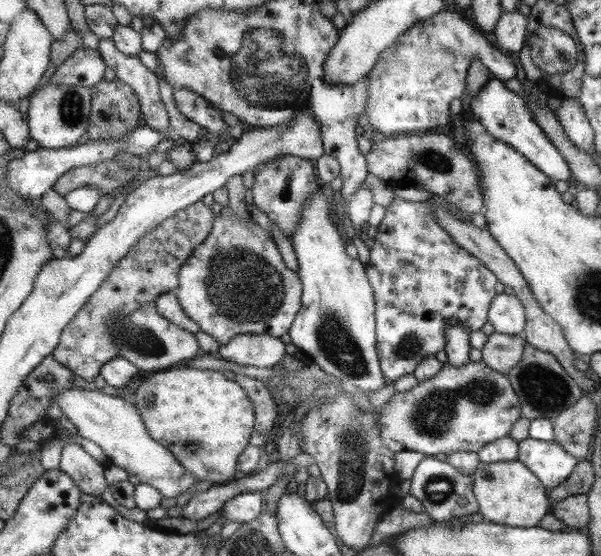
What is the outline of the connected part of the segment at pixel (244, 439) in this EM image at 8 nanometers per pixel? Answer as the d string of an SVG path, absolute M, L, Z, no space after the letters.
M172 367L154 373L134 392L135 407L145 423L146 432L160 446L166 447L194 478L212 482L212 485L231 482L238 476L237 459L249 445L256 420L249 396L234 381L224 379L220 372L192 367Z

